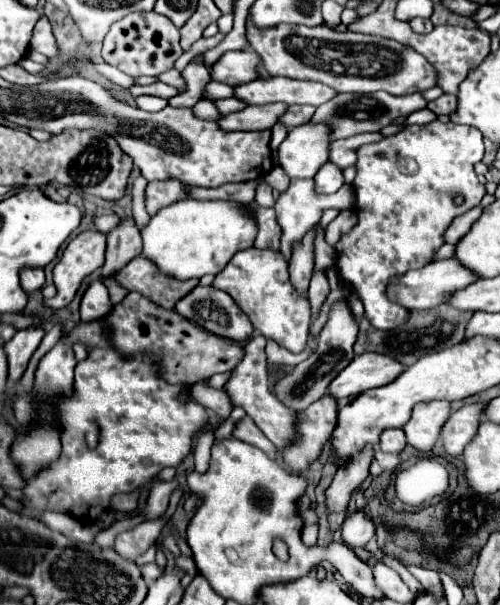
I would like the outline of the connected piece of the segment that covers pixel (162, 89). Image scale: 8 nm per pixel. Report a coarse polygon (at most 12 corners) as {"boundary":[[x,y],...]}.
{"boundary":[[167,83],[133,85],[129,89],[133,97],[137,95],[157,95],[169,99],[179,93],[179,87]]}

